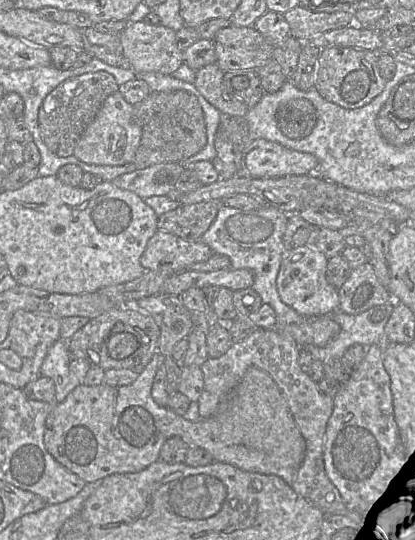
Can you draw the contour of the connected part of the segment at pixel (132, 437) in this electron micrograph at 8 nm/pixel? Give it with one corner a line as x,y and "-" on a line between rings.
156,352
143,372
129,385
79,384
63,402
54,403
46,419
44,432
44,444
47,451
66,469
75,473
86,483
90,483
112,474
142,471
159,460
160,449
167,439
179,436
190,447
199,447
208,451
216,462
230,464
248,472
275,475
292,485
304,459
305,440
283,393
268,373
257,367
250,367
238,385
220,404
220,409
215,415
191,422
168,407
160,407
151,396
156,372
162,366
164,358
160,352

